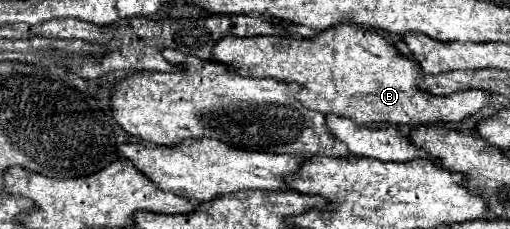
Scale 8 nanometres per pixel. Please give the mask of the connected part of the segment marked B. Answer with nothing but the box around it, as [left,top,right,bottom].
[215,23,489,125]

